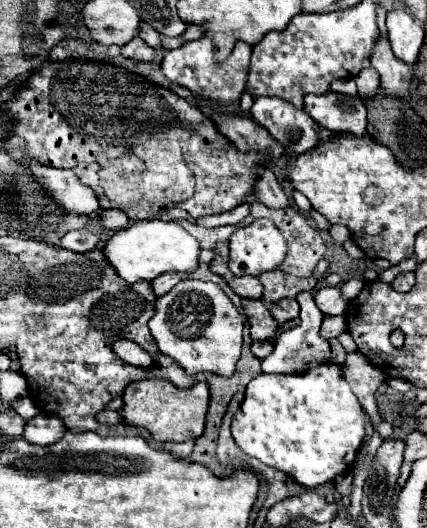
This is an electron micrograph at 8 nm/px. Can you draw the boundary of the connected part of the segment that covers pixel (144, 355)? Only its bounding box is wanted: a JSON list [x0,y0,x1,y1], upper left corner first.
[112,340,152,368]

